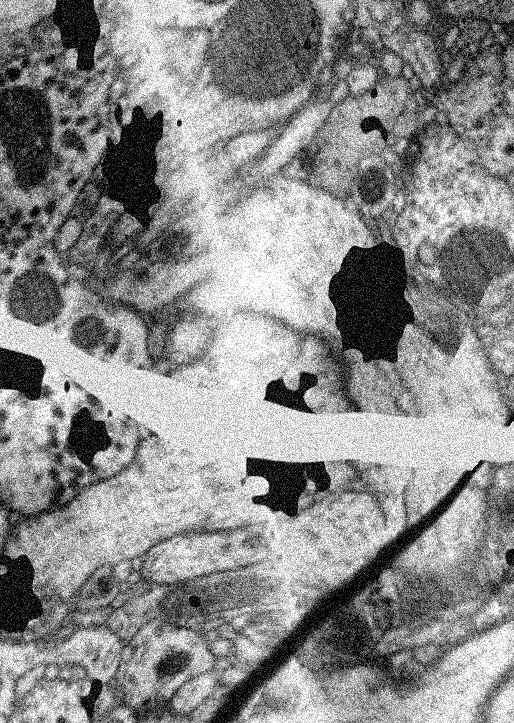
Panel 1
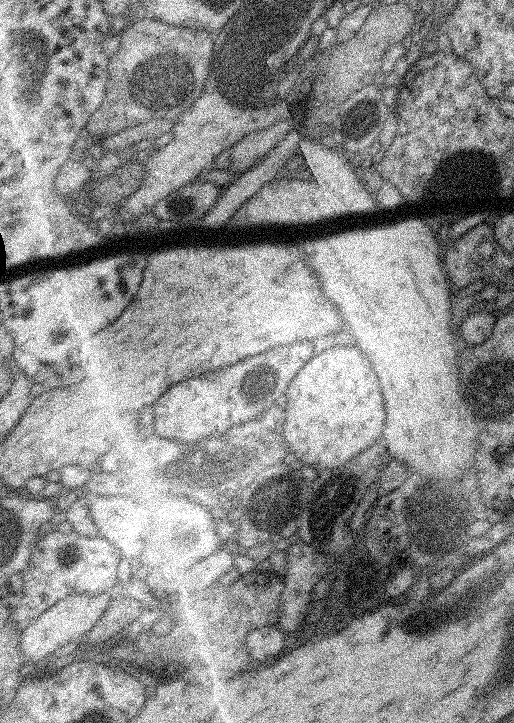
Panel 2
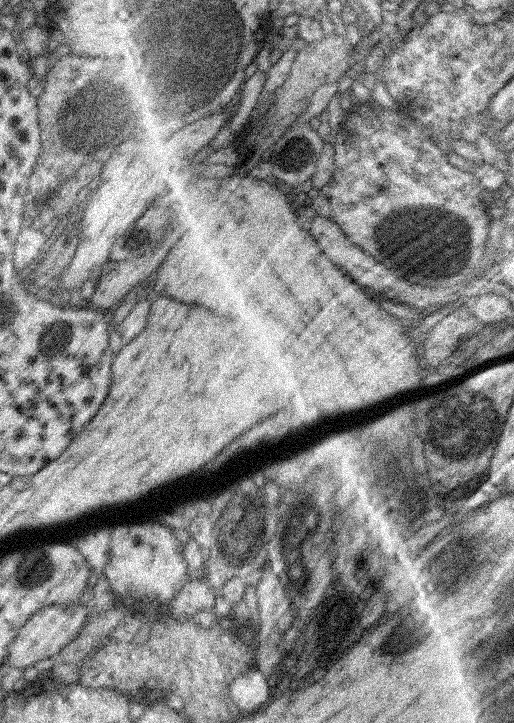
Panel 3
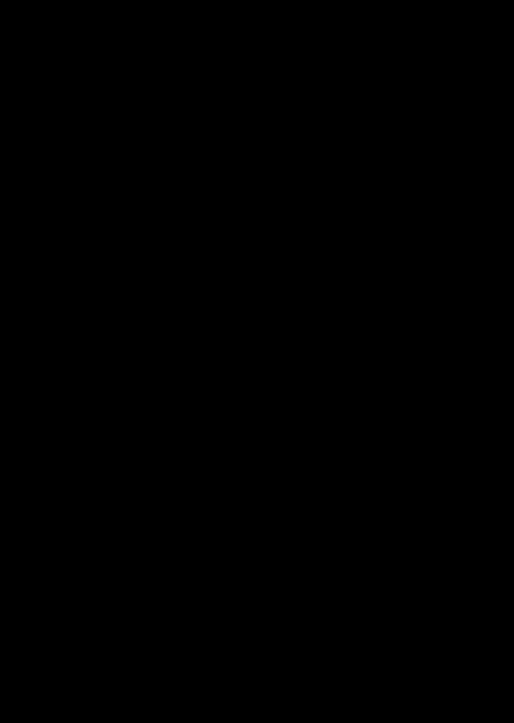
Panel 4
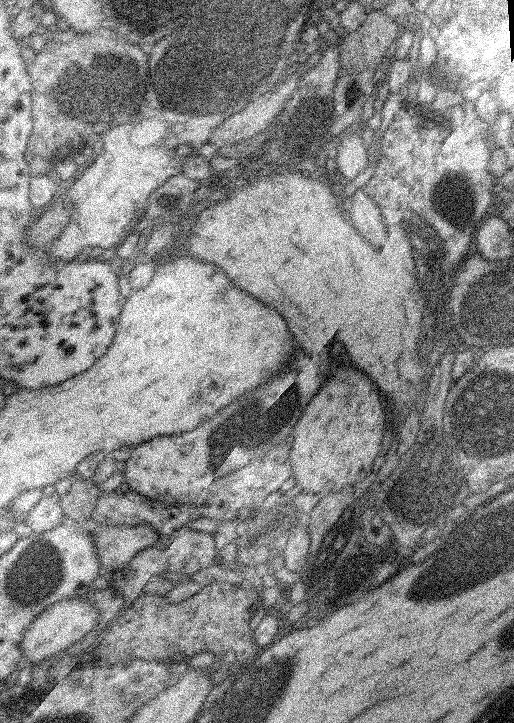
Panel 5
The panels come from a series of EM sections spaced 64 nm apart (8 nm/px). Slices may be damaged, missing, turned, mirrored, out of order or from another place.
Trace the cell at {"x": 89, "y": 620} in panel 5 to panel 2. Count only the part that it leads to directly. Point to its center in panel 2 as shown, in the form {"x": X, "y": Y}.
{"x": 70, "y": 621}

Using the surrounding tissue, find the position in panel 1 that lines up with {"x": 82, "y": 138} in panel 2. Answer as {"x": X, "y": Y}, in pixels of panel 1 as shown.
{"x": 82, "y": 192}

